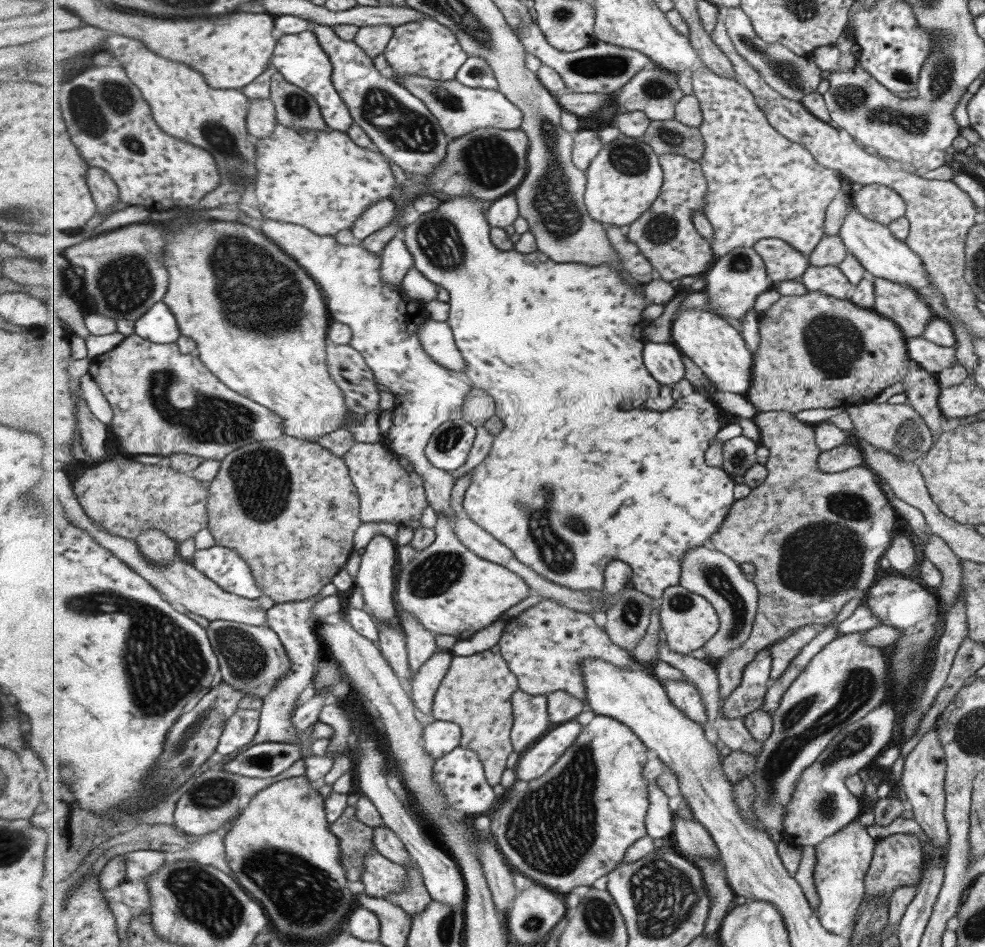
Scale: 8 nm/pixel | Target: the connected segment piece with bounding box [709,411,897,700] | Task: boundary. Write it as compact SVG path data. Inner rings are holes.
M769 411L761 413L753 419L753 422L759 428L760 440L759 443L763 444L769 450L769 458L766 462L768 468L768 478L765 485L759 486L757 489L753 489L751 495L747 499L738 500L734 505L731 514L728 516L725 523L709 540L709 544L713 546L715 550L727 554L727 556L736 560L739 564L751 563L755 565L755 579L753 580L758 588L760 597L758 600L758 614L754 621L754 627L750 637L735 650L731 649L727 656L724 656L716 665L719 673L720 682L720 697L726 700L729 698L738 688L742 685L744 672L747 665L753 662L758 657L759 652L771 647L778 640L790 635L793 631L807 625L813 625L816 627L829 625L834 622L838 613L842 611L842 606L855 598L861 596L863 598L863 592L873 584L875 580L875 572L877 572L877 560L884 556L885 551L889 547L893 532L893 523L897 518L897 514L890 506L889 500L884 496L884 492L881 490L881 486L877 480L877 476L871 472L870 469L865 468L863 465L859 465L841 472L823 472L816 467L817 448L814 441L814 429L809 423L803 423L801 420L797 420L797 416L789 411Z

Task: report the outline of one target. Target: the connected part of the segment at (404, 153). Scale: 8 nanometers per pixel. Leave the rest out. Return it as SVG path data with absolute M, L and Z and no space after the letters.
M310 24L334 65L335 88L350 108L354 122L372 139L376 149L410 174L430 176L435 172L446 160L450 142L438 117L397 80L381 76L362 46L342 40L331 26Z

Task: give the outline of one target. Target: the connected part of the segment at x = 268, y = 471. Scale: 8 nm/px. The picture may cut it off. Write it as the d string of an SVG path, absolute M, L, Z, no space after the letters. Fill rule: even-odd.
M285 434L278 439L248 444L243 448L234 450L222 460L219 475L209 484L209 497L207 497L208 530L215 540L215 545L231 548L231 550L241 554L243 560L247 560L252 566L258 587L264 592L264 595L274 600L275 604L294 603L319 594L329 582L333 583L335 576L345 568L349 556L355 551L355 540L353 539L355 539L355 533L359 527L364 523L357 486L351 478L350 468L347 466L346 460L343 457L335 456L333 452L329 452L327 448L323 448L318 443Z

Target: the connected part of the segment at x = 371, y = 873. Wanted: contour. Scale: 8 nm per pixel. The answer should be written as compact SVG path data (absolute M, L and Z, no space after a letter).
M372 850L366 854L365 868L361 882L365 884L364 892L369 896L387 899L392 892L401 892L406 888L408 880L408 870L400 864L389 860L386 856L379 854L378 851Z

